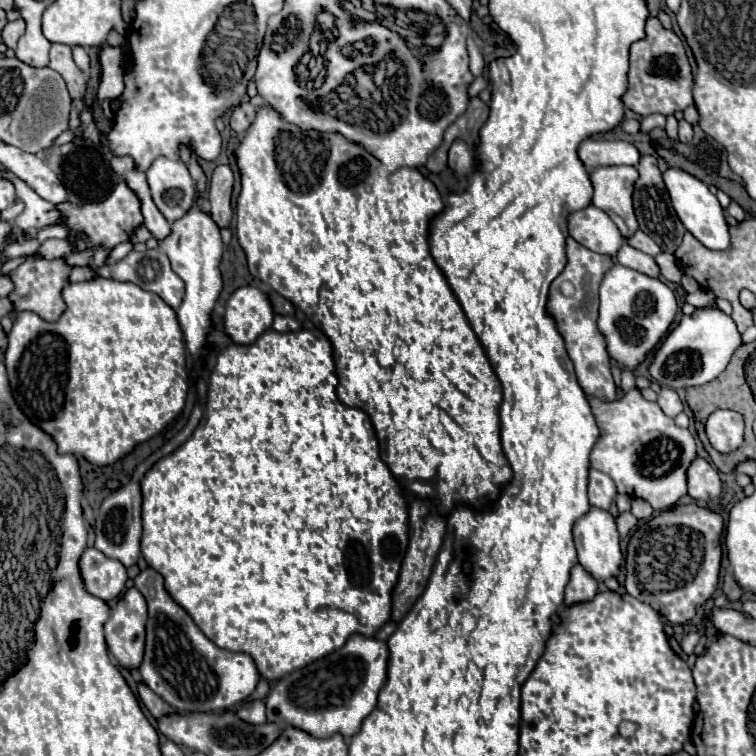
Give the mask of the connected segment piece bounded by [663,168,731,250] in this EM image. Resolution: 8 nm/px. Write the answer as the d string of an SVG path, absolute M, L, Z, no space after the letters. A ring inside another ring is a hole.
M667 168L663 172L663 182L669 190L671 196L671 204L679 216L679 220L683 222L683 226L707 248L711 250L727 250L731 246L729 242L729 226L725 222L725 212L719 204L719 200L715 198L715 194L711 194L711 190L707 188L707 184L703 184L701 180L697 180L695 176L679 170L679 168Z

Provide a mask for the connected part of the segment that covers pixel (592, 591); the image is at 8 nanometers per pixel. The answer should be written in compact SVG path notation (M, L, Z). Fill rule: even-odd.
M575 564L571 568L571 578L565 586L565 604L571 606L575 602L591 600L595 594L597 594L597 580L581 564Z

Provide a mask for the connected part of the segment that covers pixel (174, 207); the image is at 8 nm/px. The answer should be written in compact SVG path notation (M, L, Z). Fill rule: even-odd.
M159 158L147 170L151 196L167 222L183 218L195 202L193 178L183 162Z

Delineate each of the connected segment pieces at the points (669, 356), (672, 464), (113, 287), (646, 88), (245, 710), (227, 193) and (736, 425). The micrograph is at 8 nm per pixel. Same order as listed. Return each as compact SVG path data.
M717 308L695 310L691 316L683 316L679 326L657 348L653 362L649 364L649 374L659 386L667 388L689 388L701 386L715 380L723 368L729 364L733 352L741 346L741 334L737 332L731 316L723 314Z
M631 388L627 394L623 394L621 398L613 400L613 402L605 402L595 396L587 396L587 400L591 404L593 416L601 430L599 440L595 442L595 446L591 450L589 464L595 470L609 474L617 484L617 492L629 494L629 496L635 494L637 498L647 500L655 510L673 508L679 502L679 498L683 498L687 494L687 464L691 464L691 460L697 456L695 440L693 440L691 432L685 428L679 428L673 422L673 418L663 414L663 410L657 406L657 402L645 400L637 388Z
M95 276L93 280L67 284L61 294L63 294L67 310L61 314L61 318L57 322L47 322L29 310L19 312L15 316L13 328L9 332L9 348L5 354L5 364L7 364L13 396L17 400L17 404L23 408L23 412L27 414L27 418L35 420L35 424L39 424L49 436L53 436L61 454L83 456L95 466L107 466L107 464L113 464L115 460L119 460L119 456L125 456L127 452L131 452L131 448L135 448L137 444L159 434L183 410L187 399L187 366L185 366L187 352L185 352L183 332L181 332L175 310L169 304L165 304L157 294L143 290L133 282L119 282L119 280Z
M649 16L645 24L645 38L633 42L629 48L627 90L621 96L621 102L639 116L655 112L669 116L693 104L693 82L691 64L681 38L673 30L663 28L657 18Z
M253 700L253 702L243 704L235 714L237 714L243 722L263 724L263 722L265 722L265 704L263 704L263 700Z
M221 164L213 170L211 186L209 186L209 202L211 216L219 228L229 226L233 210L231 210L231 194L233 194L233 170L229 164Z
M715 410L705 422L705 434L719 452L733 452L743 444L743 416L733 410Z

